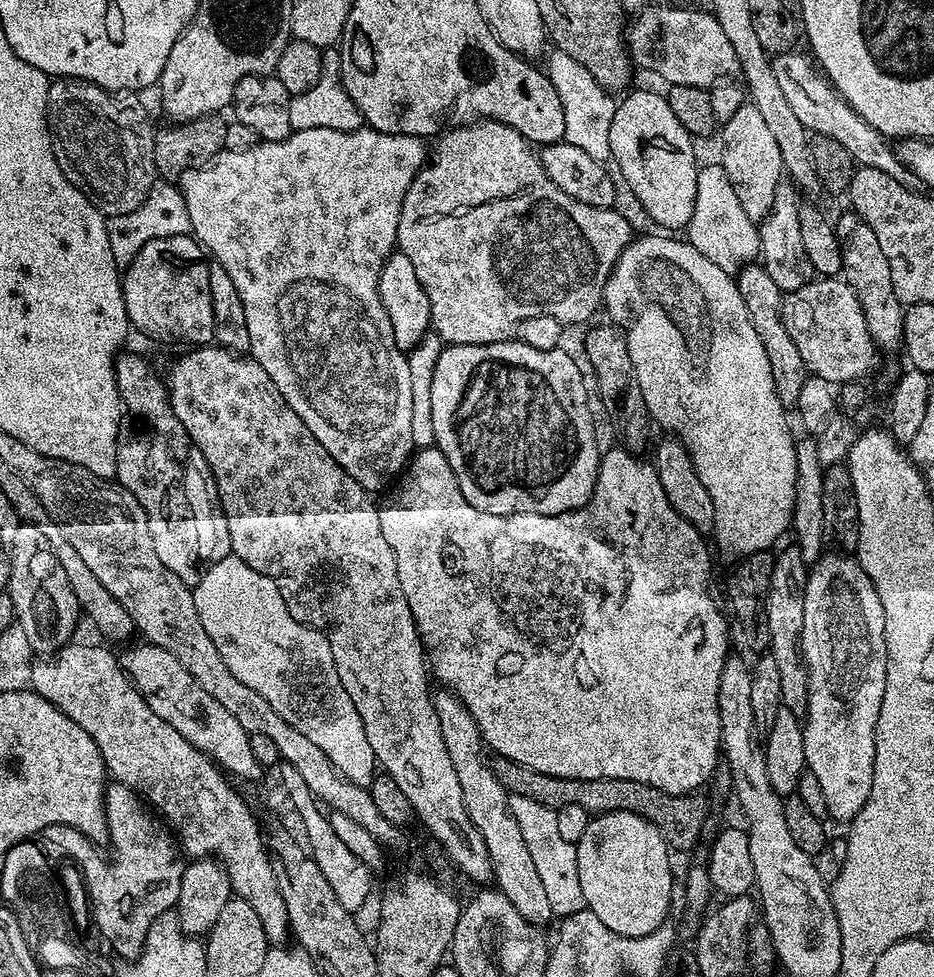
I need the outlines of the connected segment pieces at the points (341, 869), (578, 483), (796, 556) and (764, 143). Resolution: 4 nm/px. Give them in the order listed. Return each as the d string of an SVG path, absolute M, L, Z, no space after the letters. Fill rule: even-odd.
M281 761L278 766L281 782L287 789L299 815L303 817L305 825L307 825L307 835L310 841L309 855L312 860L316 861L318 868L326 877L326 882L330 883L330 888L338 897L338 902L347 908L348 912L355 913L362 906L362 903L368 896L373 893L372 878L373 871L369 869L366 863L356 858L350 849L339 840L338 835L332 829L329 817L323 812L320 812L321 807L310 790L306 782L303 781L302 775L298 770L289 763ZM320 809L320 810L319 810Z
M509 338L496 344L449 344L440 352L434 366L434 382L431 383L431 417L434 418L435 447L450 462L454 478L462 490L462 498L486 514L509 516L515 512L553 516L563 512L573 512L586 506L592 499L592 491L600 473L602 448L596 445L596 428L592 425L592 408L588 405L588 388L584 385L584 376L576 365L576 360L563 347L550 350L534 350L534 346L521 344L519 339Z
M796 546L777 551L775 558L766 598L766 622L770 630L768 647L778 665L782 707L796 717L804 718L808 715L808 664L804 661L800 639L806 618L806 582L810 566L803 560Z
M745 102L734 113L734 118L719 129L720 156L718 162L726 170L730 178L730 186L734 186L734 194L738 194L738 202L742 202L742 210L750 216L753 222L763 222L768 212L774 206L774 194L782 183L784 163L782 154L778 154L778 146L770 126L758 114L751 102Z

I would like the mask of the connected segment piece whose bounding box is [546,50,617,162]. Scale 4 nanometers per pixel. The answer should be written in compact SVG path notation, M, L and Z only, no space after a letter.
M552 50L547 56L546 71L554 90L558 90L558 98L562 102L562 118L566 118L563 143L578 146L578 150L590 154L590 158L601 162L607 161L612 154L610 122L614 122L614 110L617 105L613 93L598 86L598 82L594 82L594 77L590 75L590 70L586 70L582 62L570 58L570 54Z

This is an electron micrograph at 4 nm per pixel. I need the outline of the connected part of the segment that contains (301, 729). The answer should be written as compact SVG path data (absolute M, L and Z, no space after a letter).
M234 555L223 556L204 572L199 582L192 588L192 597L198 618L210 634L210 642L218 646L218 654L222 654L222 662L230 666L230 674L238 678L238 682L246 682L250 690L258 690L270 706L298 734L306 734L318 750L330 758L330 762L350 782L367 786L372 777L377 775L378 761L374 750L370 750L370 742L366 742L366 730L362 730L362 718L358 718L358 710L354 710L354 702L350 702L350 694L340 684L338 670L334 662L334 654L328 639L316 628L308 628L286 610L286 602L282 602L282 594L266 574L258 574L242 558Z

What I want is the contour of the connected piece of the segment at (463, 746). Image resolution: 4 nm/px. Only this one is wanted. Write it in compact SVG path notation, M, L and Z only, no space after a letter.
M437 691L434 703L438 726L442 726L442 742L446 742L450 762L454 762L454 770L458 773L458 786L462 786L462 802L466 802L470 822L478 826L478 834L482 834L482 842L486 842L486 850L490 854L495 887L506 894L506 898L510 898L514 910L518 910L522 918L526 918L531 924L544 926L547 920L553 919L550 898L542 887L542 878L534 866L534 858L530 858L530 850L526 850L522 830L518 830L518 822L508 805L510 794L504 789L502 782L498 782L489 757L484 757L486 745L478 726L471 714L464 709L464 703L453 692Z

